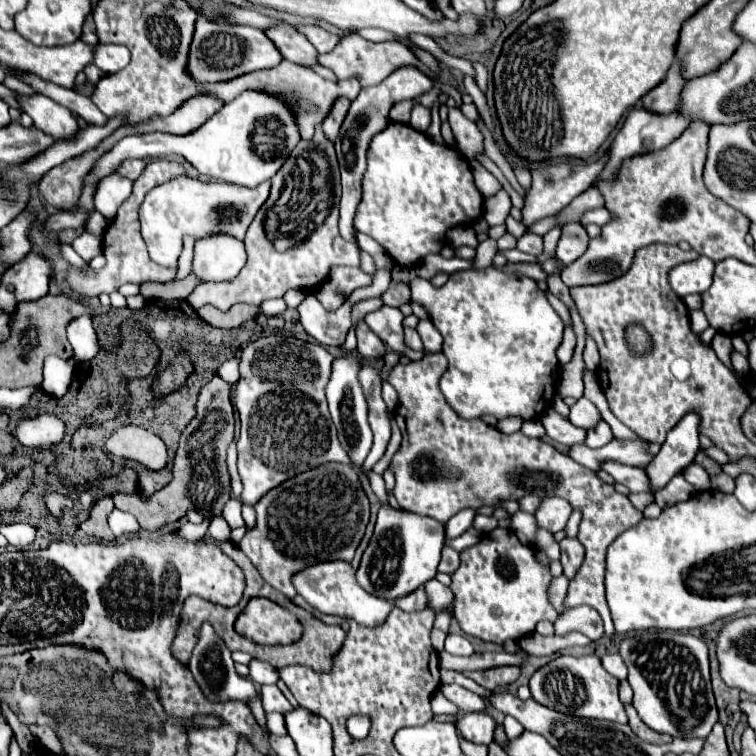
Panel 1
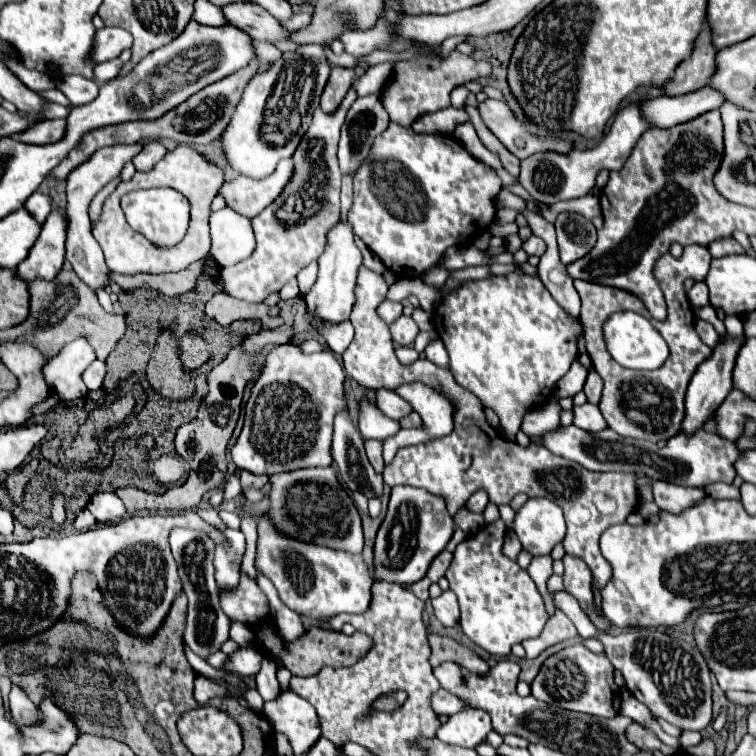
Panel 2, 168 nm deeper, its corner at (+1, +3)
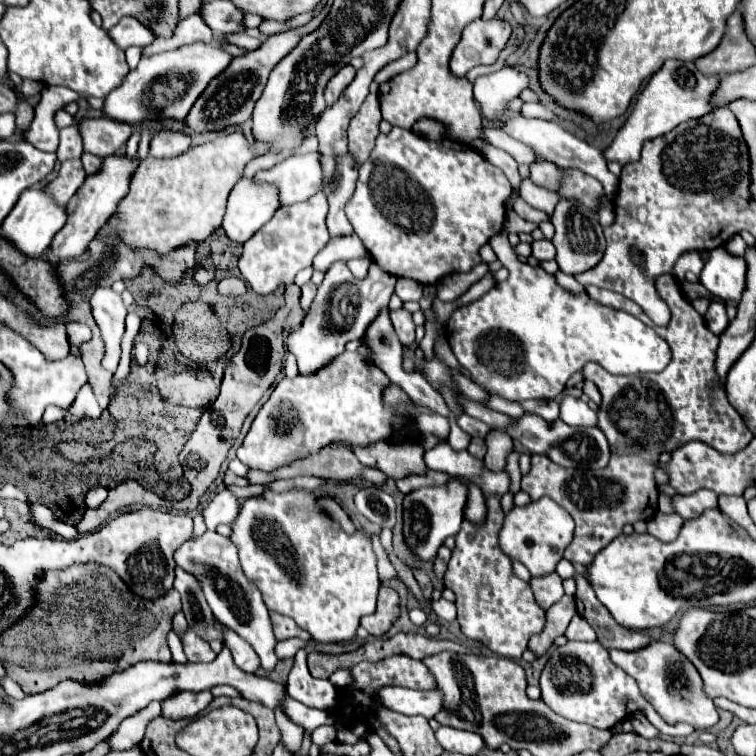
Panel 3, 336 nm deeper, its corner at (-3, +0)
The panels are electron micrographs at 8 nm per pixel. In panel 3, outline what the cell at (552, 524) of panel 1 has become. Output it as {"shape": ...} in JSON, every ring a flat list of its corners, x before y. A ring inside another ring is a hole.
{"shape":[[542,497,524,507,512,507,504,517,504,525,500,529,498,541,500,541,500,549,510,559,516,559,524,567,528,567,532,577,544,577,556,569,572,537,574,537,574,523,568,511,556,505,556,501]]}

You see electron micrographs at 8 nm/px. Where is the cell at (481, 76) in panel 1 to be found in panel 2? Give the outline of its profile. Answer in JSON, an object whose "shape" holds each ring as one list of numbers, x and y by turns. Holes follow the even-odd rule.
{"shape":[[486,98,478,104,478,112,484,120,484,124,492,130,496,138,520,160,532,156,534,152,542,150,554,150,554,152,570,152,572,146,564,140,540,140,526,130,526,122,514,118,512,110,500,102]]}

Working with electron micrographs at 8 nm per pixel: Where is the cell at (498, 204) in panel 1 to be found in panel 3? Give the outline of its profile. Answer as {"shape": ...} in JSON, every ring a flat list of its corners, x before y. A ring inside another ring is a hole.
{"shape":[[524,179,518,191,520,191,522,199,526,199,532,207,542,209,542,211,548,213,548,215,552,215,556,203,558,203,558,199,560,199,560,195,558,195,556,191,550,191,550,189,546,189,546,187,540,187,540,185,532,183,530,179]]}

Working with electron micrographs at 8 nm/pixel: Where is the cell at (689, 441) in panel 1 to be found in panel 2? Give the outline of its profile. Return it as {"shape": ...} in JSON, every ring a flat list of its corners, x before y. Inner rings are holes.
{"shape":[[726,336,726,340,722,340,718,348,712,352,712,358,702,362,696,374,692,376,688,392,686,392,686,416,680,430,682,434,694,434,696,430,700,430,706,424,706,420,714,416,716,408,724,402,728,392,732,390,732,370,734,370,734,362,736,362,736,354,740,346,742,346,742,340]]}

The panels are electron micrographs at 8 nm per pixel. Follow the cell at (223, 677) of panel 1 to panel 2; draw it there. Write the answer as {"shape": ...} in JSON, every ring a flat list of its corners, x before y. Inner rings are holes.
{"shape":[[174,528,170,532,170,548,178,564,178,572,184,584,184,594,188,596,188,618,186,618,184,642,194,654,198,654,202,660,208,660,208,656,218,652,220,646,230,638,230,620,222,612,216,596,214,542,200,530]]}

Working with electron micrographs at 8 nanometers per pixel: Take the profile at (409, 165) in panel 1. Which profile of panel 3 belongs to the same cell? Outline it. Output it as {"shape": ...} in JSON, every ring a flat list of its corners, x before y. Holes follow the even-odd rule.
{"shape":[[392,127,390,133,380,133,376,145,360,167,356,191,346,205,346,215,354,233,362,239,372,261,394,277,408,277,422,285,436,285,452,273,468,273,482,263,478,251,498,235,506,221,506,201,512,187,506,175,488,163,474,147,452,143,452,139,430,141,408,129]]}

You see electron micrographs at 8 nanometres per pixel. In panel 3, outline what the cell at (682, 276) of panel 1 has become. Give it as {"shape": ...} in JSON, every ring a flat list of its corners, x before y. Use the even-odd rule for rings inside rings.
{"shape":[[712,303,708,307,708,313,704,315,706,319,706,325,708,329,714,333,714,335,722,335,724,329,728,327,728,315,726,315,726,307,722,303]]}

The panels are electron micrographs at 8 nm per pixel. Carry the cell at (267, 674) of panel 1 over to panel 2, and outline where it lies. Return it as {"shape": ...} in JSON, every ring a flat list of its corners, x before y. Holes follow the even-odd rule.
{"shape":[[240,648,230,656,226,672,238,676,256,676,260,672,260,664,262,664,262,654,256,648]]}

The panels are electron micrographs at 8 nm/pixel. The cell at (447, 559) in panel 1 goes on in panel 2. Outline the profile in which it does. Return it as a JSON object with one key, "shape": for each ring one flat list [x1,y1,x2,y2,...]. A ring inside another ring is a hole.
{"shape":[[444,550,444,552,440,552,438,556,436,556,436,560,430,564,430,570,428,570,428,578,432,580,432,582,438,582,444,574,446,574,446,570,450,568,450,564,452,564,452,554,448,552,448,550]]}

